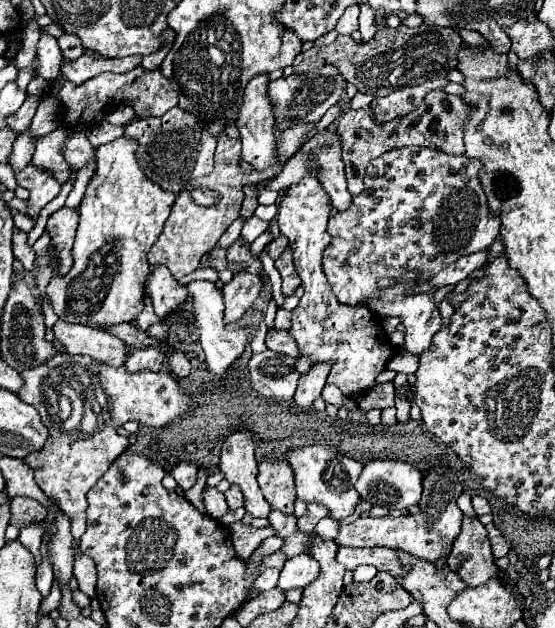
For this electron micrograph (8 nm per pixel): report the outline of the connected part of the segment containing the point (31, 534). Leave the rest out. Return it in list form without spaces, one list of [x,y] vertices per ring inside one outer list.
[[[32,522],[32,524],[21,528],[19,531],[18,540],[31,552],[35,559],[36,567],[40,566],[42,560],[40,546],[43,534],[44,531],[36,522]]]

